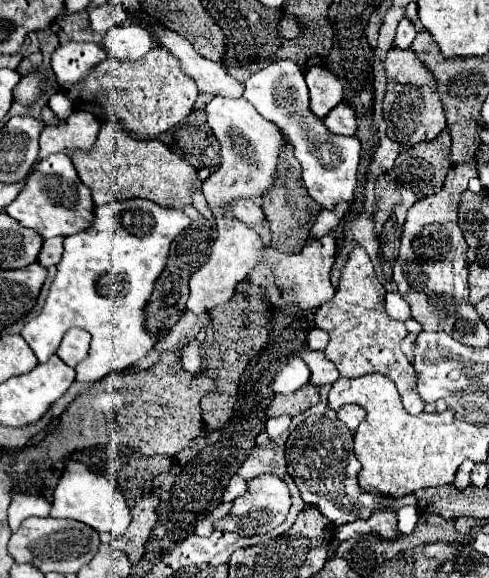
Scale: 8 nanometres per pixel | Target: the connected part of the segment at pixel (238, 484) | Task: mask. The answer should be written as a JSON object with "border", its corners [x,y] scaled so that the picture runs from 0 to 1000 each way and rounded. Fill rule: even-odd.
{"border":[[[479,822],[466,836],[466,843],[458,846],[458,856],[454,856],[454,867],[466,870],[466,867],[479,867],[483,860],[491,860],[495,853],[503,853],[503,829],[495,829],[491,822]]]}

